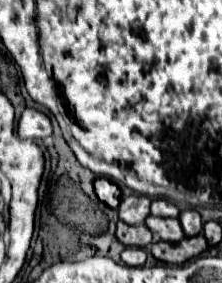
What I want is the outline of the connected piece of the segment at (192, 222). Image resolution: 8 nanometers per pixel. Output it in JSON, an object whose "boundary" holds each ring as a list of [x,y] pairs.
{"boundary":[[[195,209],[181,211],[179,221],[181,221],[181,227],[183,227],[183,231],[185,231],[187,237],[199,235],[203,231],[203,219],[201,219],[201,215]]]}

